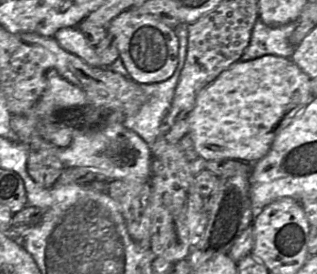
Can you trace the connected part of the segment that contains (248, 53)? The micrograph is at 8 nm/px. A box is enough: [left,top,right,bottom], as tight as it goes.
[240,18,298,61]

